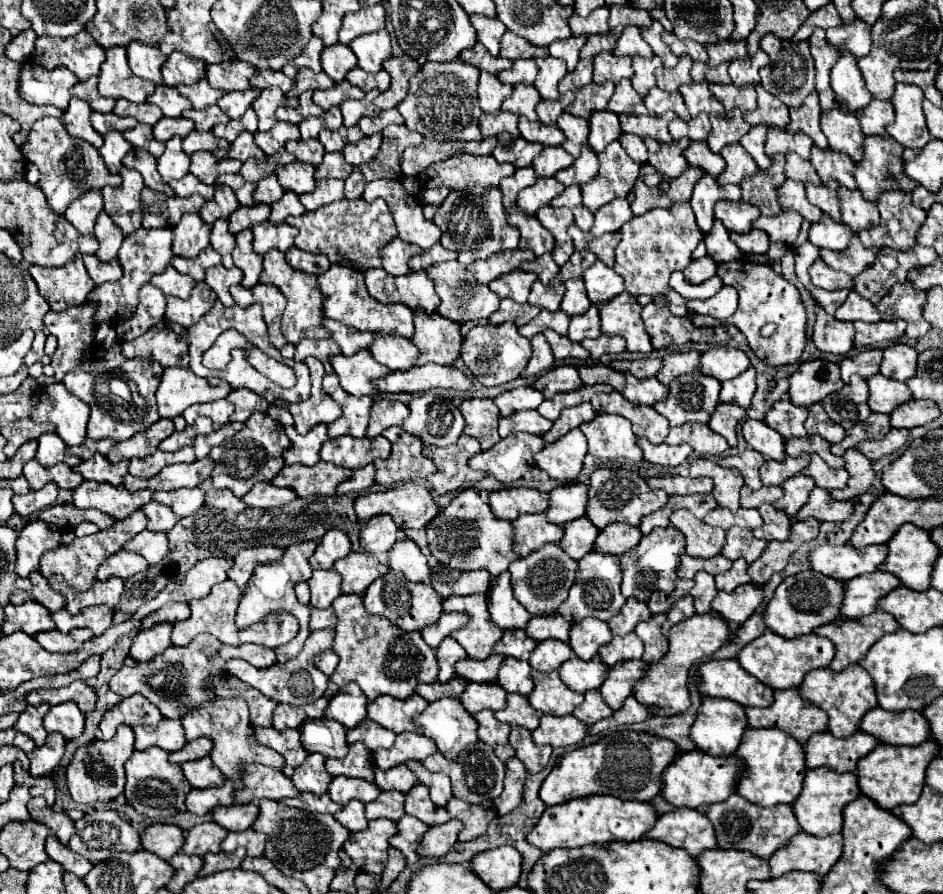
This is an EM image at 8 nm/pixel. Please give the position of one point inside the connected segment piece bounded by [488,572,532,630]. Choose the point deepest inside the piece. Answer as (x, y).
(503, 607)

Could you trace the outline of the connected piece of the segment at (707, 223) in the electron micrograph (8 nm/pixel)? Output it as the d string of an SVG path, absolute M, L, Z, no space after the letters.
M704 174L696 186L694 186L694 194L692 194L692 210L696 214L696 222L702 228L702 232L706 234L712 224L714 224L714 204L718 200L740 200L740 188L734 184L726 184L720 186L710 174Z

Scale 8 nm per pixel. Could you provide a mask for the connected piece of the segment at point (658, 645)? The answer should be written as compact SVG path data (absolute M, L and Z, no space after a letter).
M656 614L650 620L640 622L636 626L638 630L634 628L634 632L644 642L644 656L642 656L642 660L646 660L646 662L656 662L668 652L668 640L666 640L666 636L660 630L664 620L666 620L666 614Z

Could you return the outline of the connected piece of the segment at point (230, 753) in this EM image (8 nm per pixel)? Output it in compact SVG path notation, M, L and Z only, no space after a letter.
M216 698L212 702L206 702L192 712L188 712L182 718L184 730L186 730L186 740L194 740L200 736L206 736L214 742L214 748L210 752L210 758L214 764L222 770L222 774L228 780L240 780L240 764L264 764L282 770L284 758L278 756L272 748L266 748L254 740L254 730L248 718L248 704L242 698Z

